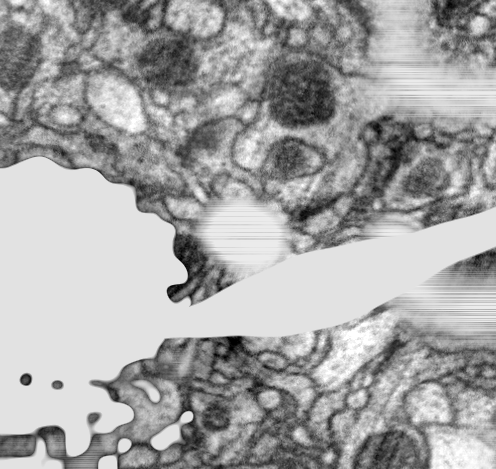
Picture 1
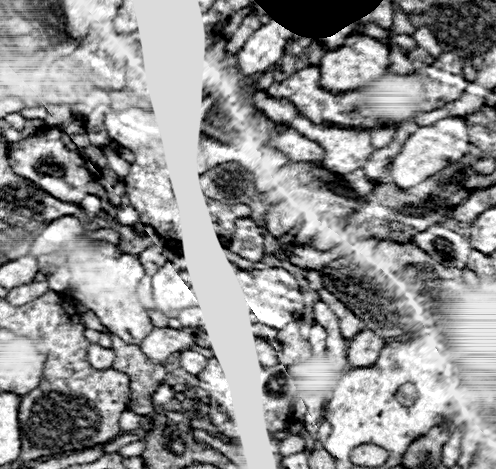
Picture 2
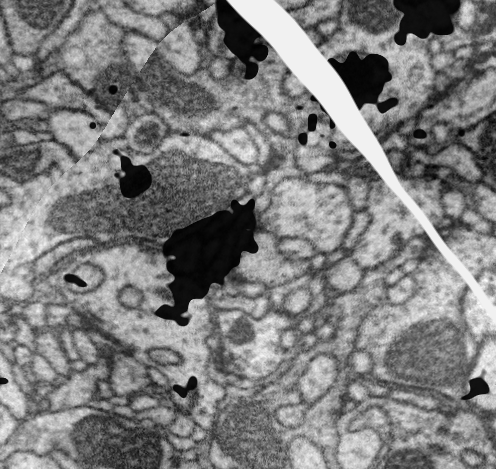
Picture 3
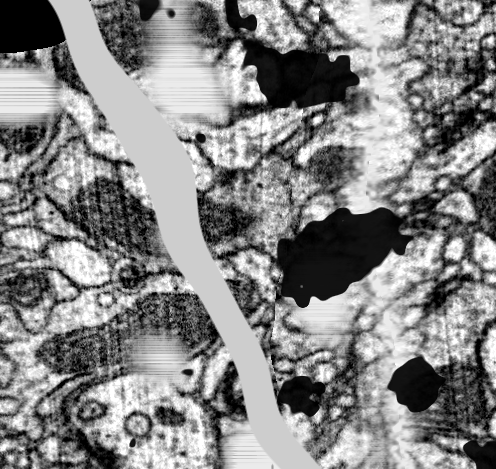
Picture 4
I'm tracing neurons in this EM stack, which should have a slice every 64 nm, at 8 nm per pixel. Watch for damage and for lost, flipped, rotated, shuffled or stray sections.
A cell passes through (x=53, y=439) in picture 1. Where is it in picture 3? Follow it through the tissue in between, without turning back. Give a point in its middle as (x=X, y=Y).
(x=88, y=349)

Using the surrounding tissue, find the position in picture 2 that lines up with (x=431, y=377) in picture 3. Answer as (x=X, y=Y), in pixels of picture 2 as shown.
(x=54, y=441)

